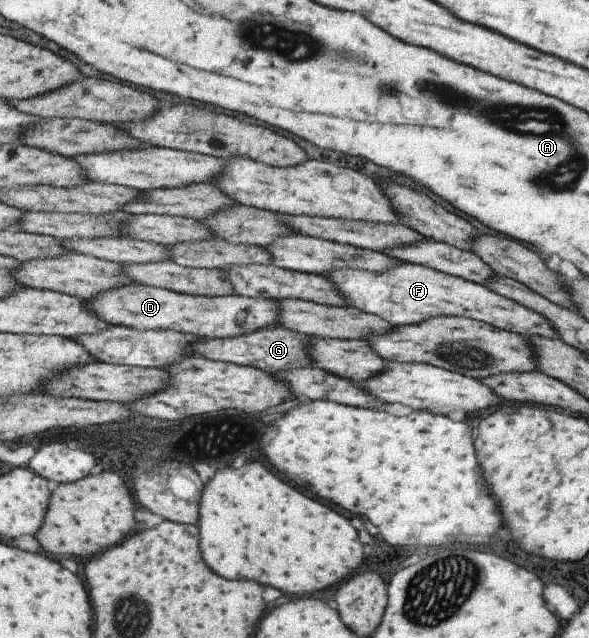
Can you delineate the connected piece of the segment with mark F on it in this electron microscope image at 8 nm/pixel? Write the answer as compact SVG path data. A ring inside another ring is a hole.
M407 263L389 268L383 274L368 270L341 268L341 270L333 270L324 276L341 290L341 294L345 294L345 298L349 298L347 304L351 304L351 307L375 314L379 318L385 318L391 324L416 325L436 316L454 316L481 321L489 326L519 333L525 337L559 339L557 330L553 330L553 326L545 320L545 316L541 316L541 314L525 308L523 304L513 302L511 298L505 298L483 285L429 267Z

